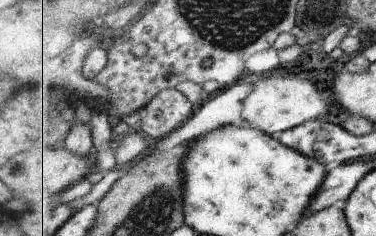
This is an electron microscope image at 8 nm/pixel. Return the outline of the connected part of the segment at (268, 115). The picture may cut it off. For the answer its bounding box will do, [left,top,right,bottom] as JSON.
[242,74,328,137]

